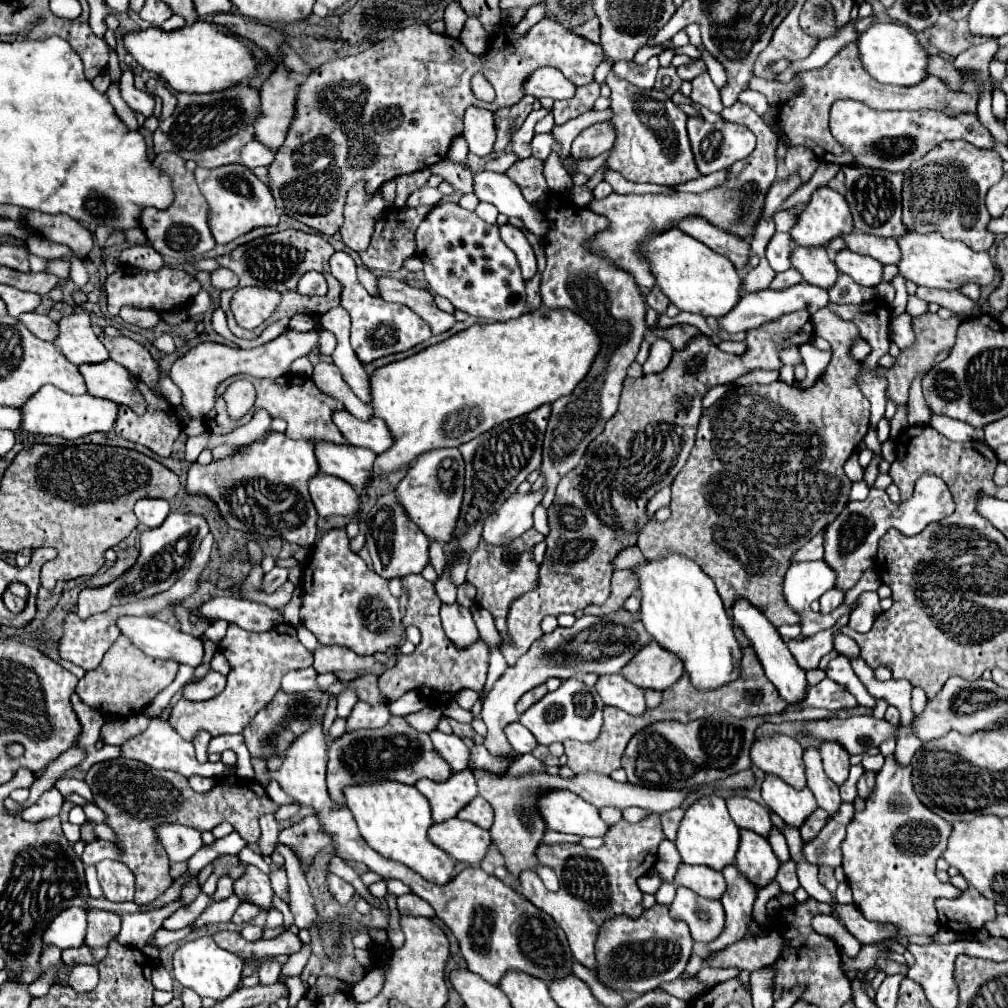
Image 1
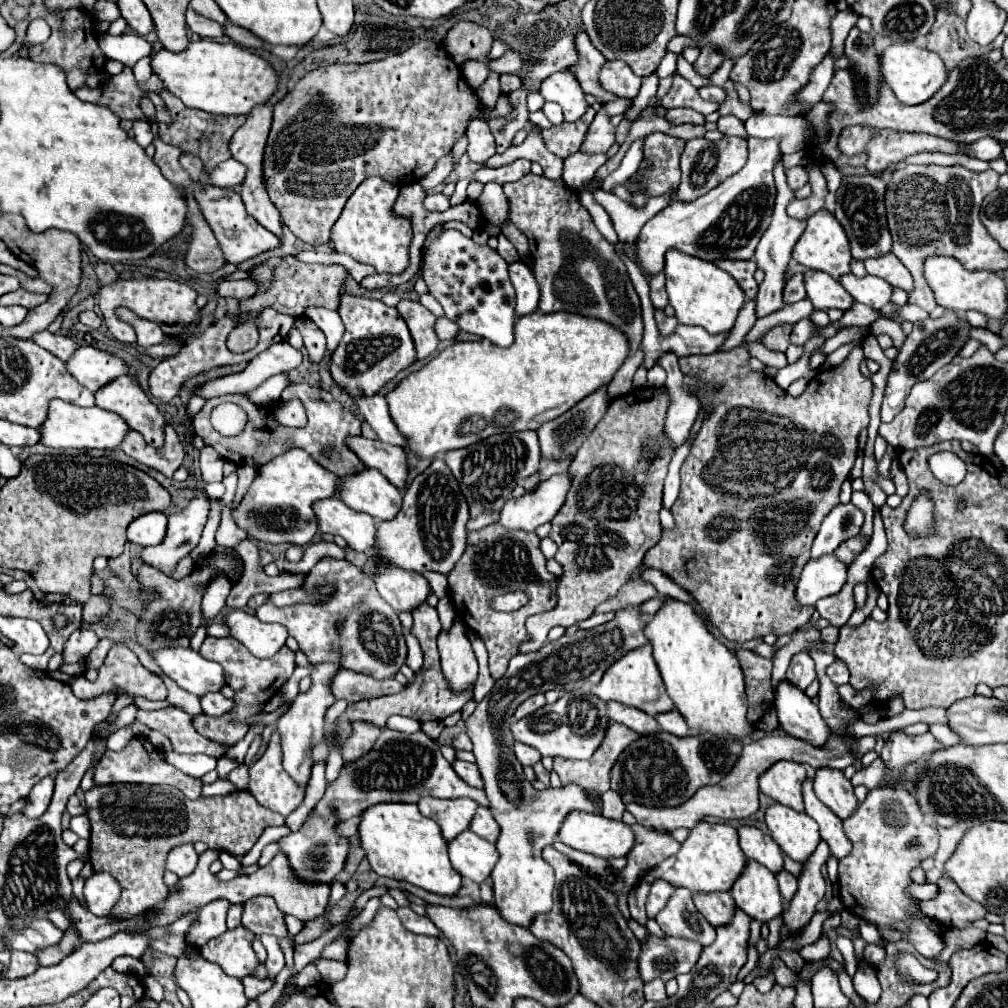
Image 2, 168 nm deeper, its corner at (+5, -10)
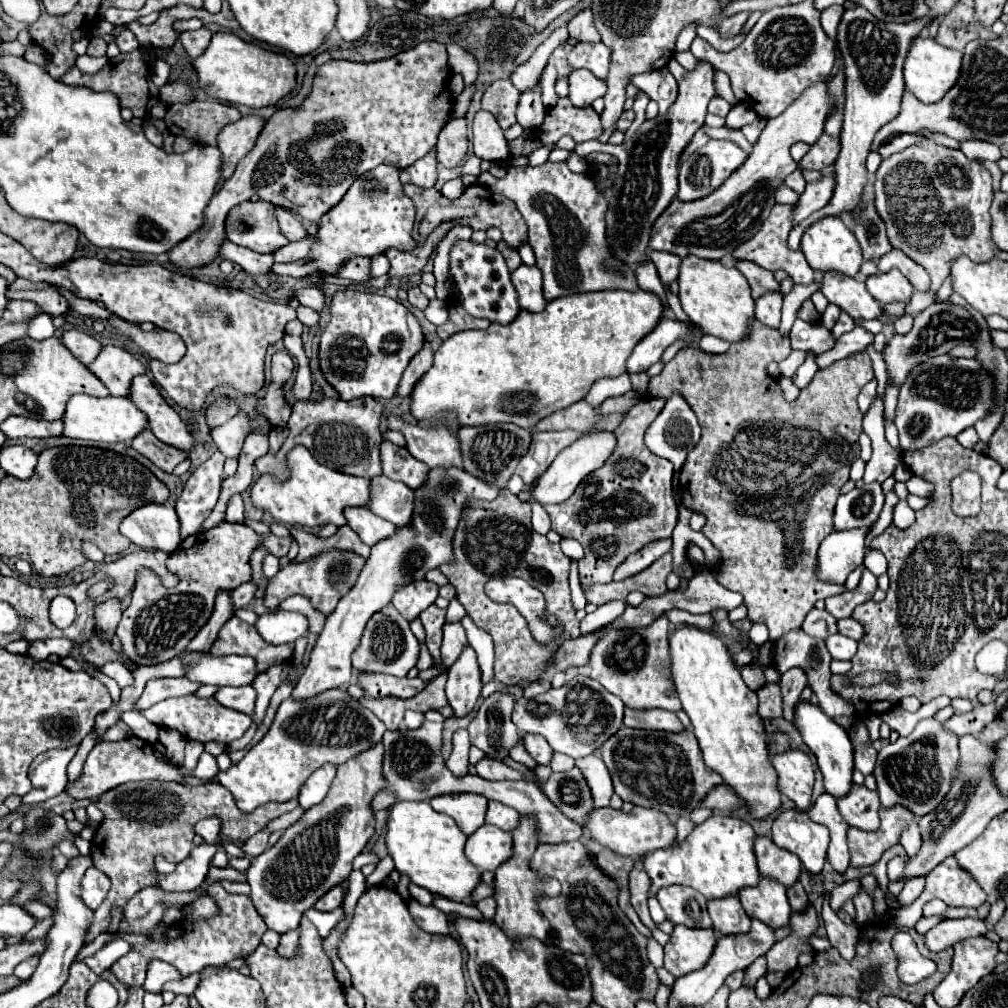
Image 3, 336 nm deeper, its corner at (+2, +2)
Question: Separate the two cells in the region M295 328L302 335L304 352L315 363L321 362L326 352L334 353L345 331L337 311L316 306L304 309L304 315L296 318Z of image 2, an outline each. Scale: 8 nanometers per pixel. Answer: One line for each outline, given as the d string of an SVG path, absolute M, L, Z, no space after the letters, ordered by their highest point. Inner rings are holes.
M312 306L304 309L306 319L312 320L318 329L325 335L327 352L331 355L338 346L345 331L344 324L337 311L327 310L324 307Z
M305 316L296 318L295 328L300 331L304 343L304 352L308 353L310 359L315 363L321 362L327 352L327 341L325 335L318 326Z

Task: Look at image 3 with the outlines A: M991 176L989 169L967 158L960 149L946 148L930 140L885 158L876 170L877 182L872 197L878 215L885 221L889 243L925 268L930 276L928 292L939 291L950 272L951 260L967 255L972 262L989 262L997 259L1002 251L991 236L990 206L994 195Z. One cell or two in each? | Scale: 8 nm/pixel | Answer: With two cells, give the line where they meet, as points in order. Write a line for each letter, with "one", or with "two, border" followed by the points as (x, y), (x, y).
A: one

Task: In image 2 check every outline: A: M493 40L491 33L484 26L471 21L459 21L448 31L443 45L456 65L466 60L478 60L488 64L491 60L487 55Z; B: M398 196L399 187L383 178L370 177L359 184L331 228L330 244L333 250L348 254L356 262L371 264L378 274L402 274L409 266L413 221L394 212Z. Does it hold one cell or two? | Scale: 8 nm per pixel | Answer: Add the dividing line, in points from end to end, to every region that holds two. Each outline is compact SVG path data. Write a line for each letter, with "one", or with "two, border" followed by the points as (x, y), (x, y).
A: one
B: one

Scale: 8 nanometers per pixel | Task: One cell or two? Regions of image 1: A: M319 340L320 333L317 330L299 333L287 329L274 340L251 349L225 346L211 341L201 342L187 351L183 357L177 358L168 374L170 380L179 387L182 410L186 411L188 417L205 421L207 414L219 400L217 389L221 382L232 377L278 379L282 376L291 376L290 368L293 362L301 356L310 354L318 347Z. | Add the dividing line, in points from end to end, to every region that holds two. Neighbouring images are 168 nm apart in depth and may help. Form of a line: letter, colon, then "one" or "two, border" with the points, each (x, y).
A: one

